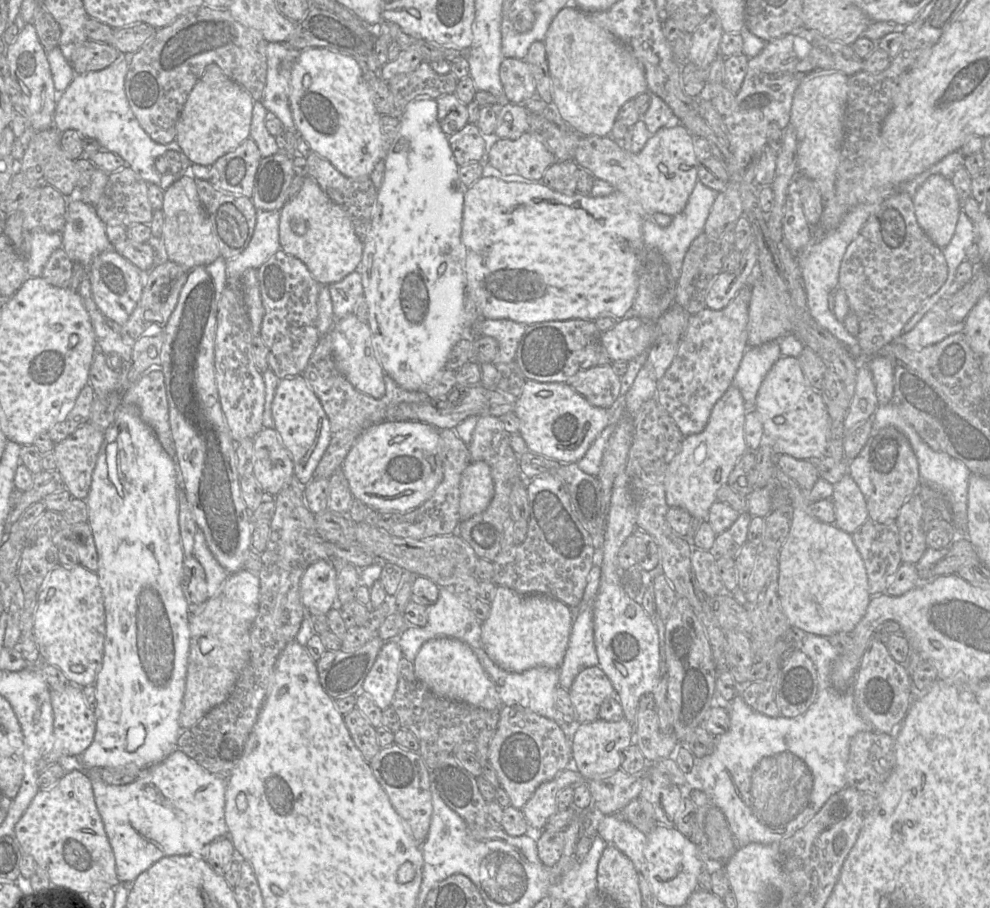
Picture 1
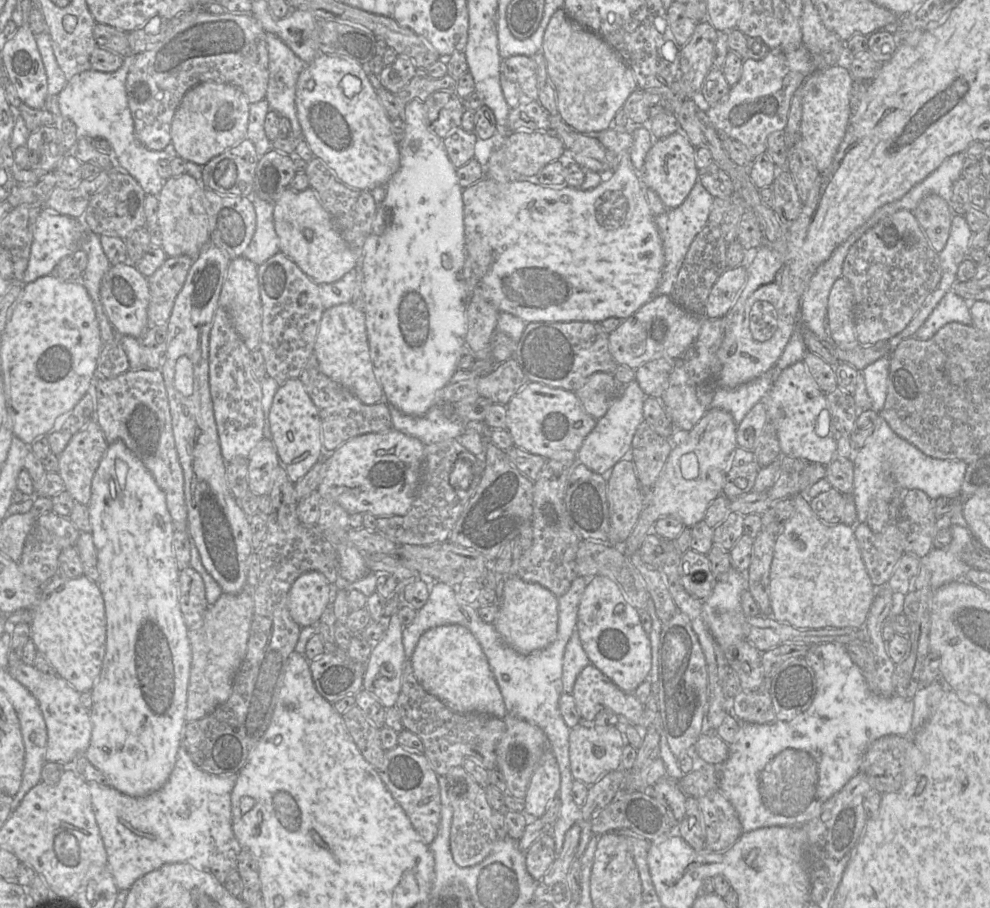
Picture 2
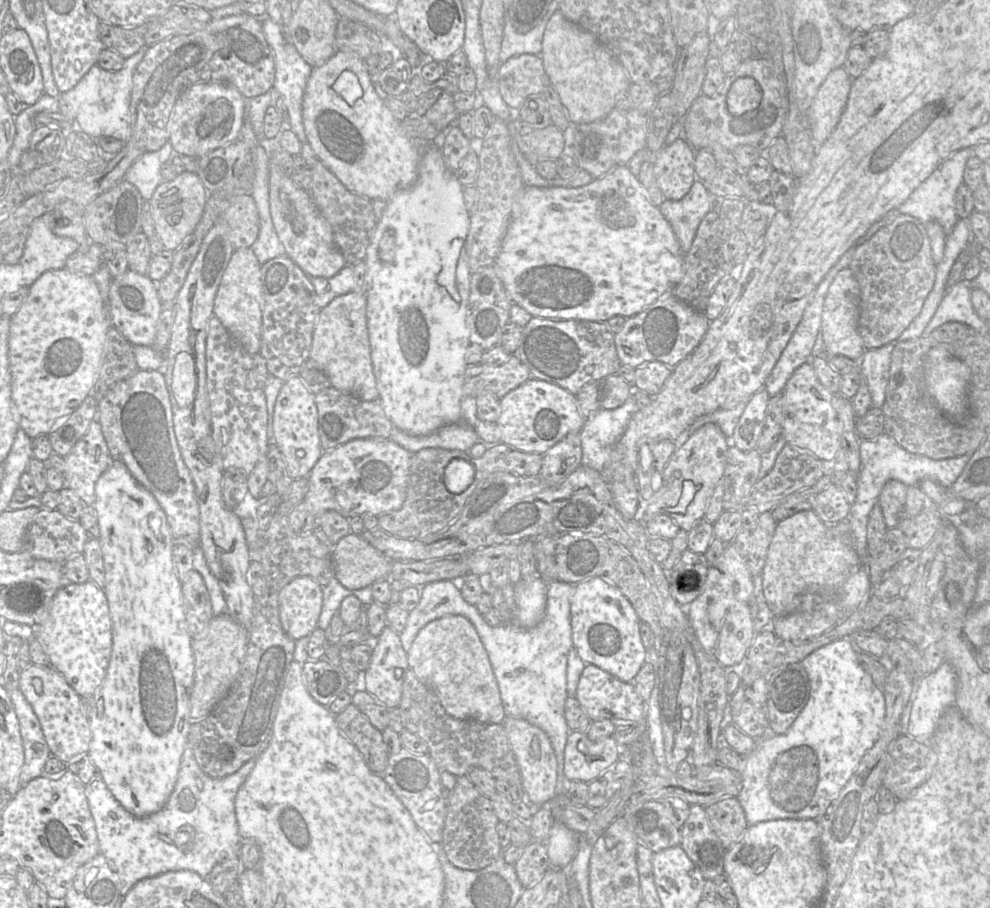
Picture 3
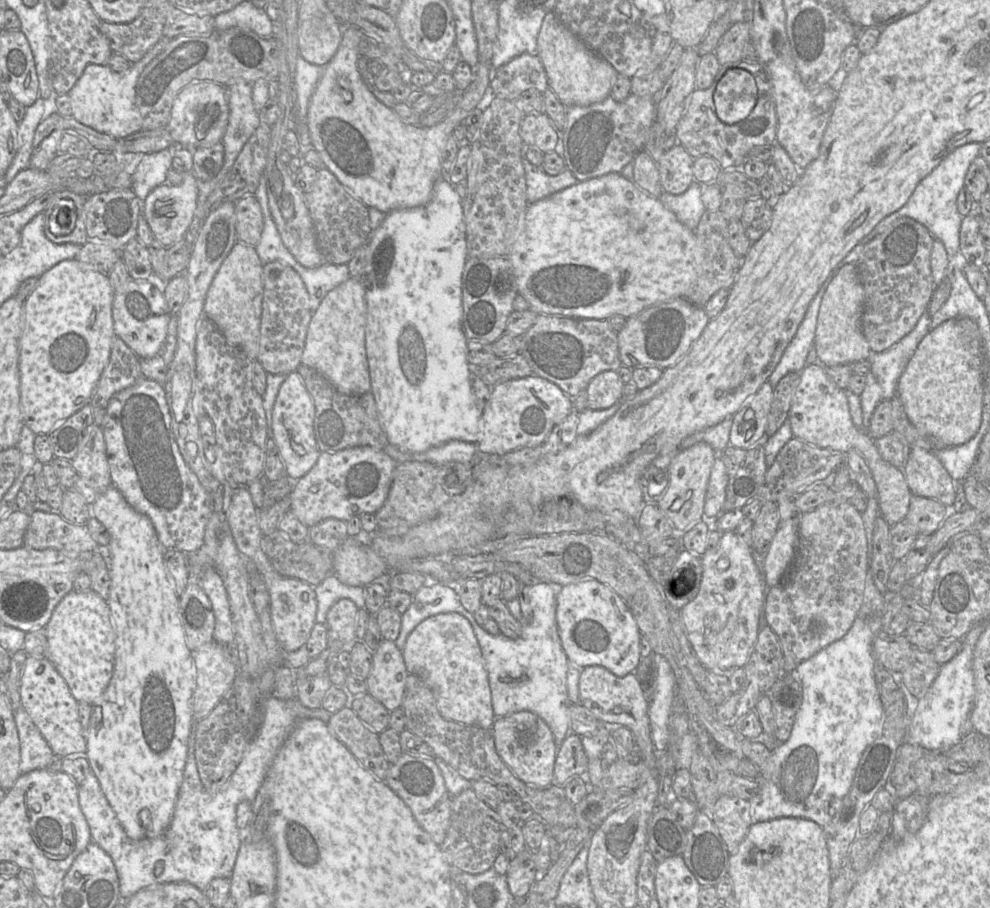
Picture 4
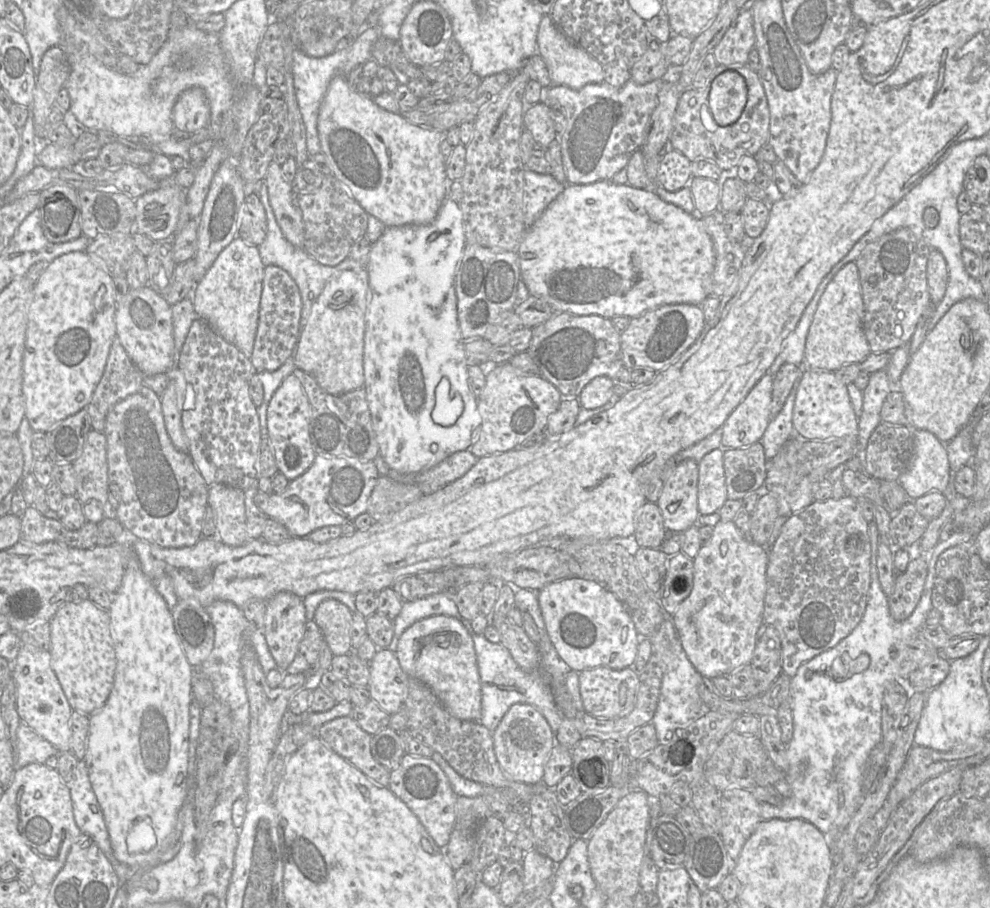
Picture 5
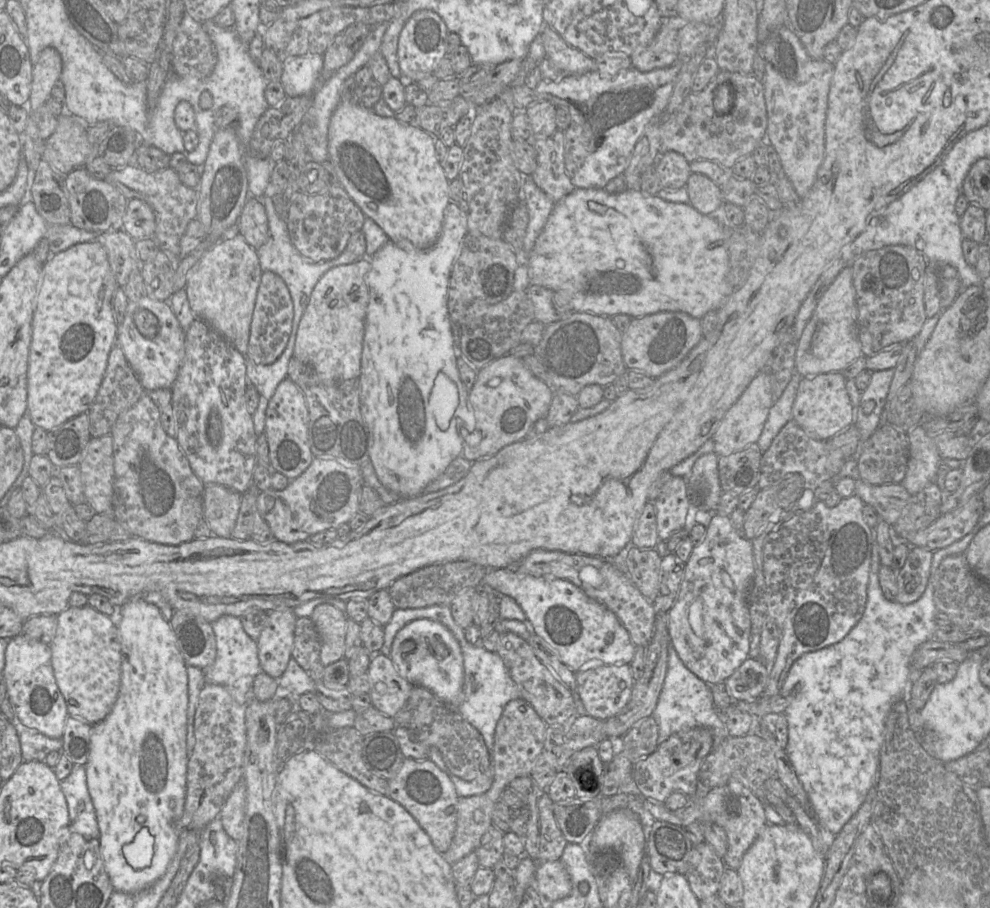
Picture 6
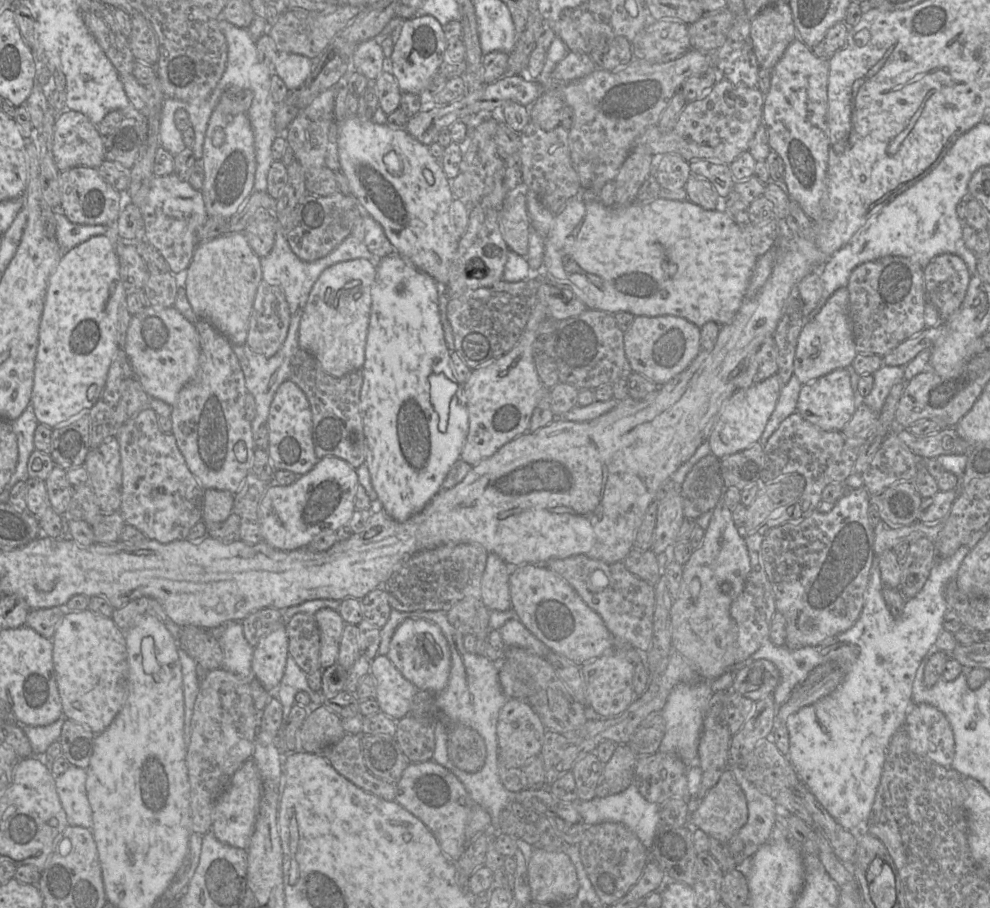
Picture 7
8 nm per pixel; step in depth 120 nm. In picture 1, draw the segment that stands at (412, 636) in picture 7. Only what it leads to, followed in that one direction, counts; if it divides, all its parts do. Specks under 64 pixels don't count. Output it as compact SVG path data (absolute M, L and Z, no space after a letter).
M449 637L426 641L414 661L416 678L433 694L450 701L500 712L504 706L494 682L481 666L476 654L466 643Z

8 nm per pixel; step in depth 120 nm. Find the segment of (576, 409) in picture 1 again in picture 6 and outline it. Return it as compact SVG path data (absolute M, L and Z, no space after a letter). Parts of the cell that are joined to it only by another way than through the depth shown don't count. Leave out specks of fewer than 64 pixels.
M506 354L480 368L469 390L476 428L468 435L461 455L475 462L524 439L534 422L546 418L554 393L546 382L528 369L522 358L514 355Z

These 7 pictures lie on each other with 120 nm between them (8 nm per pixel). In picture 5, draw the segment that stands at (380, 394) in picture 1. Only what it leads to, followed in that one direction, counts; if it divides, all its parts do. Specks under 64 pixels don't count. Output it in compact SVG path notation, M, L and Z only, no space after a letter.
M352 268L331 278L313 302L294 350L295 368L311 374L327 393L340 395L364 386L364 348L369 290L366 268Z

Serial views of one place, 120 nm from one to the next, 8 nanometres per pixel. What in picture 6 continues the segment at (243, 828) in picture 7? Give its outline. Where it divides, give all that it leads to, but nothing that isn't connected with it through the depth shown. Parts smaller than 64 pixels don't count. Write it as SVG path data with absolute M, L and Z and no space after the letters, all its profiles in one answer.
M241 780L222 806L219 817L227 835L236 842L242 833L246 807L246 785Z

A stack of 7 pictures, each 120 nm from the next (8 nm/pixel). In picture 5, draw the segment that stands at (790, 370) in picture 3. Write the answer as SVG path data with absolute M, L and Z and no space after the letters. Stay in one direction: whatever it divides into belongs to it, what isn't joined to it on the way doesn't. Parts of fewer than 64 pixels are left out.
M809 302L805 308L796 328L783 341L781 351L769 368L768 373L774 376L779 368L786 363L801 366L804 362L805 345L808 331L812 324L817 308Z

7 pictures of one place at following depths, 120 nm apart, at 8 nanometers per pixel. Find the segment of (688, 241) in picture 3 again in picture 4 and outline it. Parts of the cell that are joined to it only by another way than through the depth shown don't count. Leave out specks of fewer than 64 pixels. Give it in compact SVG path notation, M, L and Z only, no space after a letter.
M695 180L684 193L673 195L663 191L659 199L691 231L696 230L703 213L706 211L701 200L700 184Z

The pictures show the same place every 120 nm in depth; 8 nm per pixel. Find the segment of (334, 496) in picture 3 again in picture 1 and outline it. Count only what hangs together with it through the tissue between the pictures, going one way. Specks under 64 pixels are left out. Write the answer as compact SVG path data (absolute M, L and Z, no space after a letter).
M382 421L364 430L341 465L353 497L376 511L406 513L422 505L443 477L439 433L420 421Z

